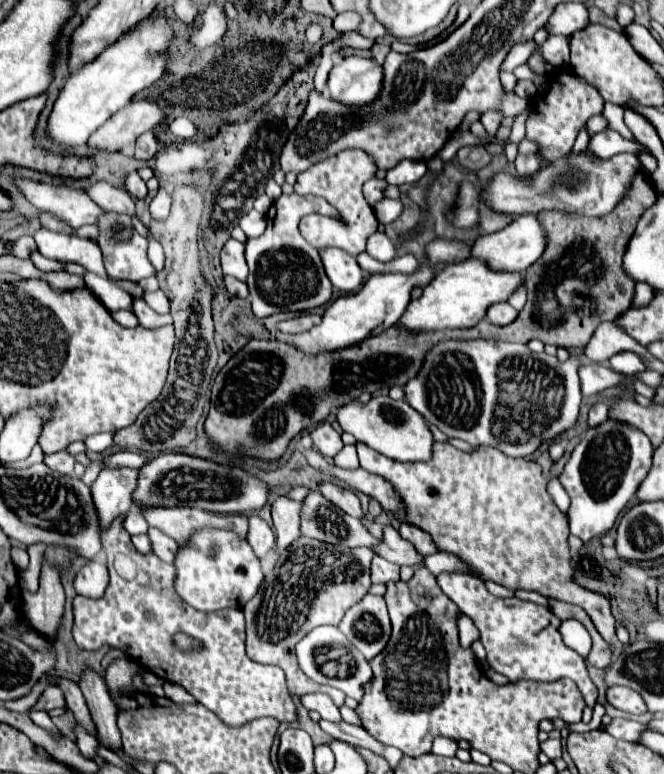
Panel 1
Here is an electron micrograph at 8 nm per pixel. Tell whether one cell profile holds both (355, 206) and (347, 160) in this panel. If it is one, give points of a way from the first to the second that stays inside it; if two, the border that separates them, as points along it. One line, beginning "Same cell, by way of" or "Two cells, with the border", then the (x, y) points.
Same cell, by way of (350, 202)

